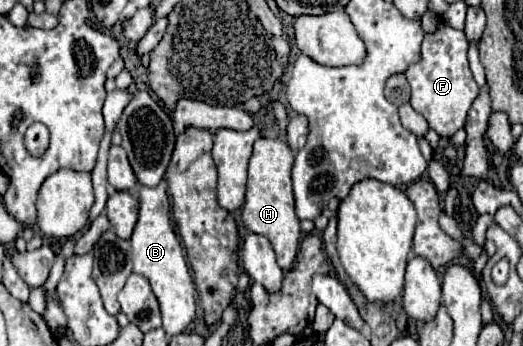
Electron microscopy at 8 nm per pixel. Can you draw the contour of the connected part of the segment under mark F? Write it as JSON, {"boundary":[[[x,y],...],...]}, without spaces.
{"boundary":[[[440,23],[434,35],[426,35],[422,43],[422,59],[416,65],[410,65],[406,79],[412,87],[412,107],[428,121],[440,137],[450,137],[464,127],[464,117],[472,101],[478,95],[478,85],[468,67],[468,41],[462,31],[456,31]]]}

